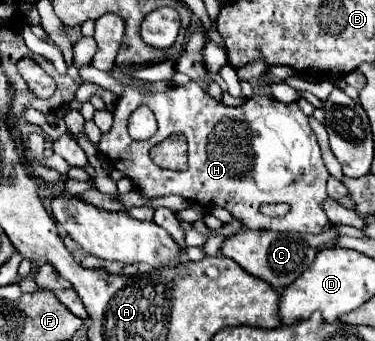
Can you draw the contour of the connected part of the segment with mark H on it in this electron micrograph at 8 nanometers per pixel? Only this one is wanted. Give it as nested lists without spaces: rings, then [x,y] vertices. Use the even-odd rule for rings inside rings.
[[[114,70],[112,76],[116,80],[124,80],[124,92],[114,110],[114,126],[108,134],[102,134],[98,150],[102,156],[110,158],[114,168],[124,172],[134,186],[154,198],[166,194],[178,194],[188,202],[196,202],[200,206],[222,206],[232,212],[244,226],[252,230],[276,230],[276,232],[304,232],[304,234],[320,234],[322,228],[328,224],[328,216],[322,210],[322,202],[326,200],[326,180],[328,170],[322,162],[320,148],[316,136],[308,124],[308,116],[298,108],[296,102],[282,104],[270,96],[252,96],[244,100],[242,106],[230,108],[218,100],[214,100],[198,82],[188,82],[184,86],[168,86],[164,92],[146,92],[140,86],[140,80]],[[138,106],[148,106],[150,110],[160,110],[160,128],[148,140],[132,140],[128,134],[128,118]],[[174,132],[182,132],[188,138],[188,170],[186,172],[172,172],[158,168],[152,164],[148,150],[158,144],[160,140],[168,138]],[[264,202],[286,202],[290,204],[290,212],[282,218],[270,218],[260,214],[260,204]]]

